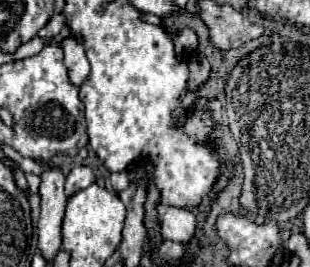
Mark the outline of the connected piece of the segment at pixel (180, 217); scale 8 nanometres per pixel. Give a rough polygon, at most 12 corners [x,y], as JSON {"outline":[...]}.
{"outline":[[158,203],[164,239],[188,243],[196,233],[196,215]]}

